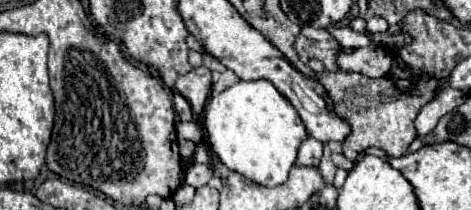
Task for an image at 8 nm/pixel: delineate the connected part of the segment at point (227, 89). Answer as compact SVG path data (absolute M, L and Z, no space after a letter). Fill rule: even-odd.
M229 69L220 75L218 82L213 86L213 93L220 92L221 94L213 94L207 100L203 112L205 132L213 152L229 170L239 172L257 184L283 184L297 158L299 142L307 136L307 130L301 118L297 116L295 108L287 102L287 98L283 98L277 92L277 88L271 82L245 82L239 80Z

